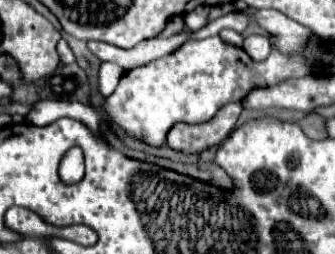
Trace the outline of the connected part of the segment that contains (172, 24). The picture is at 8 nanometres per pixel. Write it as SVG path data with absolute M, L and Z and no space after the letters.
M175 16L175 18L171 18L169 22L167 22L167 28L159 34L159 38L169 38L169 36L173 36L173 34L177 34L179 30L183 30L183 18L181 16Z

